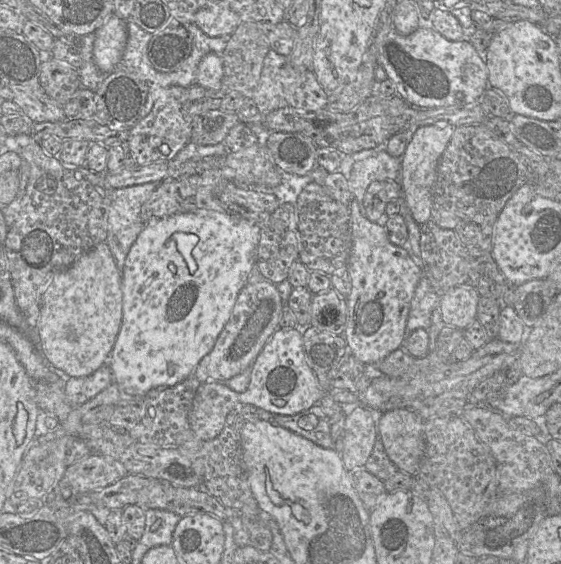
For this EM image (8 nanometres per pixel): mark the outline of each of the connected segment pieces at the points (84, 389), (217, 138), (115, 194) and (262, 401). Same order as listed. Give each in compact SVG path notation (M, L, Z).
M106 363L85 377L66 377L64 393L73 407L79 407L113 383L113 375Z
M209 110L194 117L190 141L203 146L223 143L229 131L240 122L236 113Z
M146 183L112 191L105 243L121 273L126 256L144 227L141 208L159 183Z
M279 327L252 363L250 383L247 390L239 395L239 402L271 414L290 416L319 404L324 394L308 362L302 334L296 327Z

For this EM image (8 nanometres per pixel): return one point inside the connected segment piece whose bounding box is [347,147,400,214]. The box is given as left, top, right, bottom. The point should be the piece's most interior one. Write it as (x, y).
(376, 164)

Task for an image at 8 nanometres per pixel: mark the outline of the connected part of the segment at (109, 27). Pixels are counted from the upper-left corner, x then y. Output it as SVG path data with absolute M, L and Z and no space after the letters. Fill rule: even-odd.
M112 14L95 32L93 59L102 73L111 73L121 62L128 37L126 23Z

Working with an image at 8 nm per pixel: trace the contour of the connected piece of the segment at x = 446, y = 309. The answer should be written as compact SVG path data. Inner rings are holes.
M469 285L457 286L440 297L439 310L444 324L464 330L477 320L478 291Z

